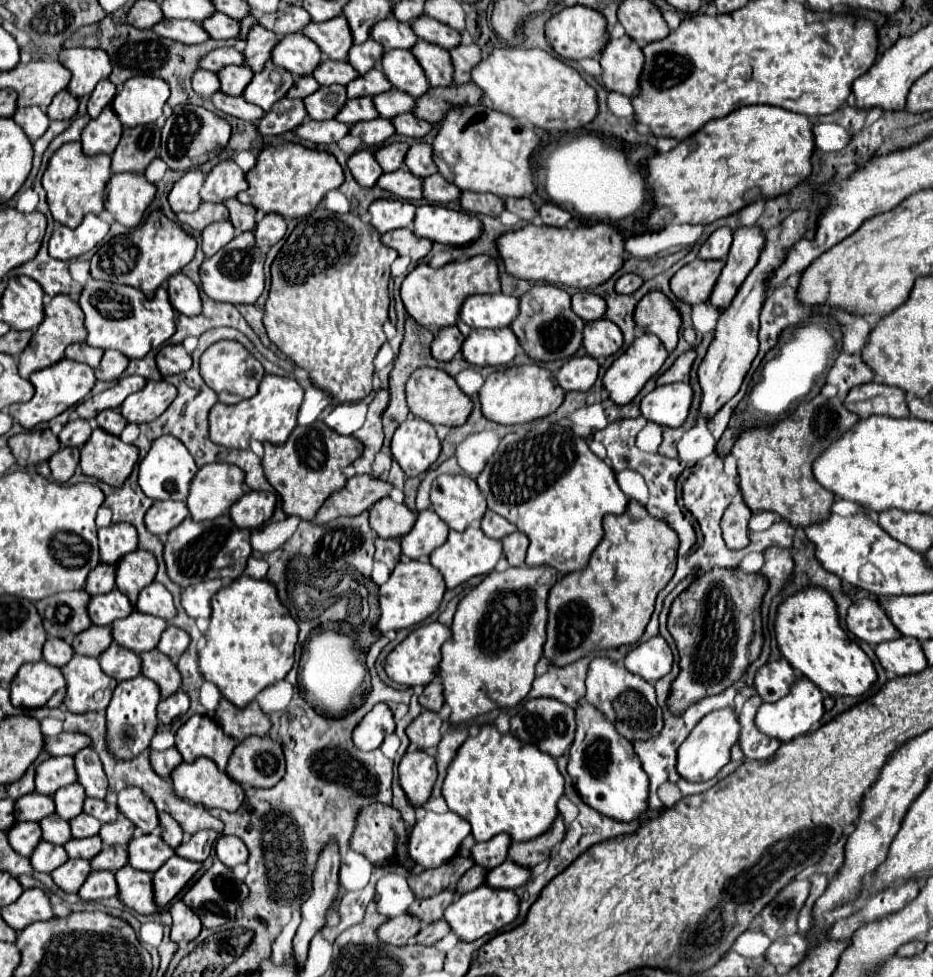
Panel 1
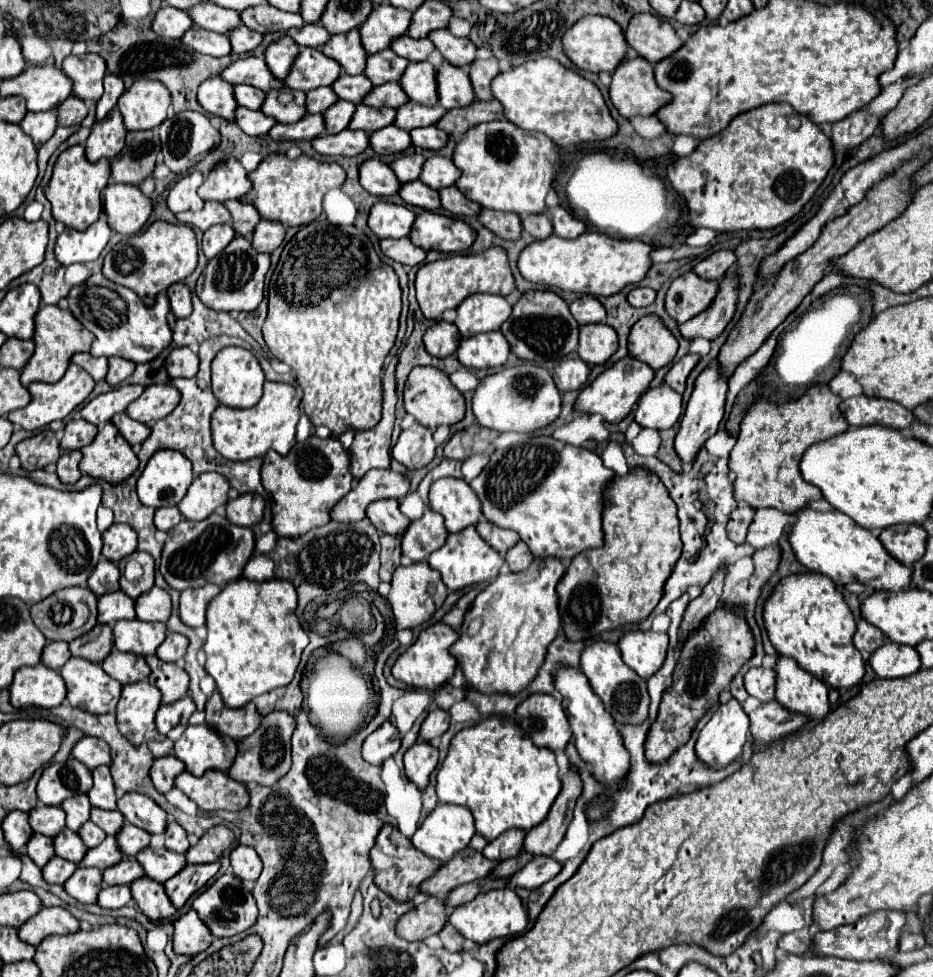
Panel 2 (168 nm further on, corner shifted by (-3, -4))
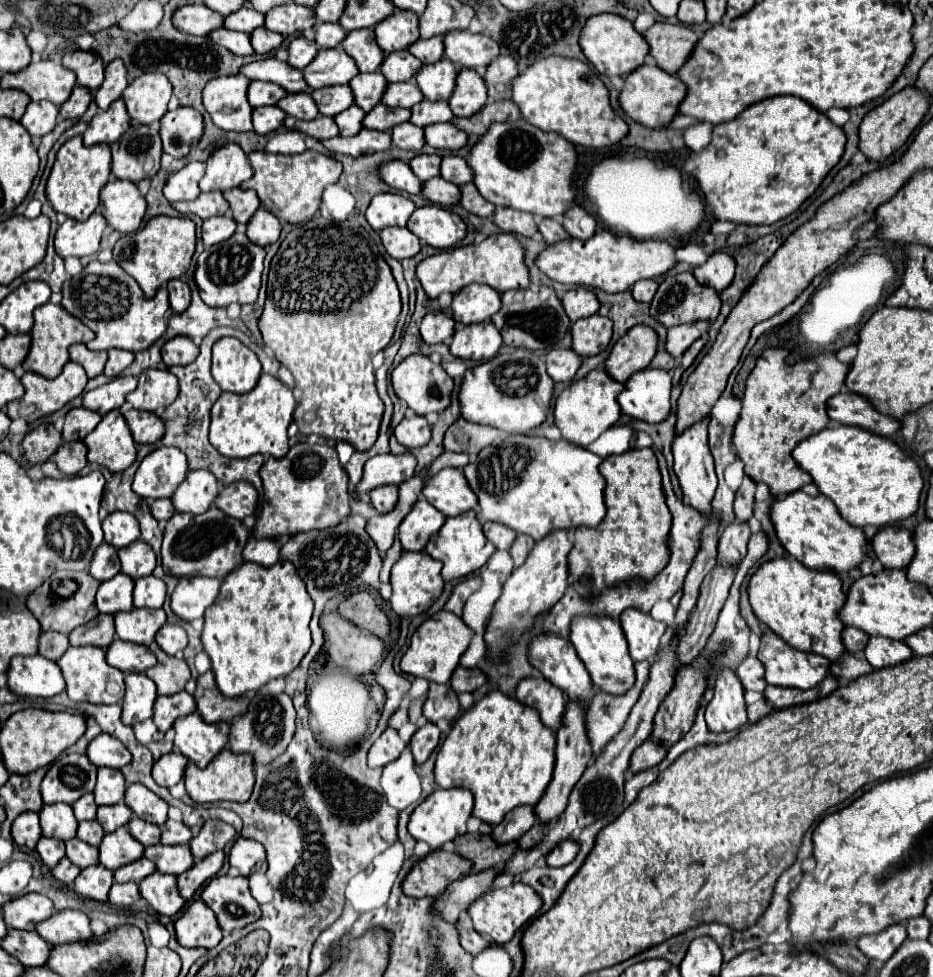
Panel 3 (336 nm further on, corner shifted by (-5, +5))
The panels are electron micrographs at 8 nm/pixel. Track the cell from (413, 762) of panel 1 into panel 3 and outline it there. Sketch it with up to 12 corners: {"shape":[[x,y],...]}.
{"shape":[[422,725],[410,739],[416,765],[422,765],[440,743],[440,729]]}

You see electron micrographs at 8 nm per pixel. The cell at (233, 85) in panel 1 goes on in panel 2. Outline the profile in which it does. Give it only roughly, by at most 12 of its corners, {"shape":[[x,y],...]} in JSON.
{"shape":[[246,84],[234,86],[236,102],[260,110],[266,94]]}

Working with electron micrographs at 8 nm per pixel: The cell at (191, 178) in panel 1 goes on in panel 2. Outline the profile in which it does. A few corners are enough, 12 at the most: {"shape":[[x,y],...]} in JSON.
{"shape":[[200,172],[182,176],[170,190],[168,208],[178,214],[202,210]]}

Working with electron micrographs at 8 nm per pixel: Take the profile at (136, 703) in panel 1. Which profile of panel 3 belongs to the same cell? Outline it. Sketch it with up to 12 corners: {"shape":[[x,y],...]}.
{"shape":[[128,673],[122,721],[150,719],[156,685],[146,673]]}

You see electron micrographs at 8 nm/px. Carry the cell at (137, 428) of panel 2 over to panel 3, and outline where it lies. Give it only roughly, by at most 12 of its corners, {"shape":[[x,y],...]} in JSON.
{"shape":[[130,409],[124,419],[136,443],[156,443],[164,423],[154,413]]}

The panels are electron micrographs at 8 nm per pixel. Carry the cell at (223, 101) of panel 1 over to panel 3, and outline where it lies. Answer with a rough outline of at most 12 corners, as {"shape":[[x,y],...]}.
{"shape":[[276,105],[252,111],[254,131],[268,135],[282,125],[286,113]]}

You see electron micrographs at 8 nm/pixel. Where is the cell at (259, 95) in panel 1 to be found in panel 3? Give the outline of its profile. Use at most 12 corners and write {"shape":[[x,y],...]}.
{"shape":[[288,93],[278,105],[298,119],[312,119],[318,107],[310,93]]}

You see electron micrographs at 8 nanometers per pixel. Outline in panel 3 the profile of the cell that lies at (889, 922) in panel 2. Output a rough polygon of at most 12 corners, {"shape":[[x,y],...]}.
{"shape":[[894,923],[862,935],[856,947],[874,961],[888,961],[906,939],[906,925]]}

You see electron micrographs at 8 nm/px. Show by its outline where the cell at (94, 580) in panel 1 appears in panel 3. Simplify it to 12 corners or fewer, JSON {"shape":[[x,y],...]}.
{"shape":[[102,543],[90,575],[102,583],[120,573],[118,551]]}

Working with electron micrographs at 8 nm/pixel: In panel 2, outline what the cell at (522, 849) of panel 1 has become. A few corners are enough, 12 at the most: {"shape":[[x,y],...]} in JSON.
{"shape":[[574,766],[550,816],[526,834],[524,850],[552,856],[562,842],[572,810],[582,794]]}

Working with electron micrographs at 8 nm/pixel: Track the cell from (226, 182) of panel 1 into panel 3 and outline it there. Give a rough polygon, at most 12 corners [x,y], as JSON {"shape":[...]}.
{"shape":[[228,143],[206,161],[202,191],[228,191],[252,177],[240,145]]}

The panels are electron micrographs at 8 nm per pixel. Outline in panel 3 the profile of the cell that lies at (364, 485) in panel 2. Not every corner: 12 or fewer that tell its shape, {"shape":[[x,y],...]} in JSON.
{"shape":[[412,453],[376,455],[356,485],[362,495],[414,475]]}

